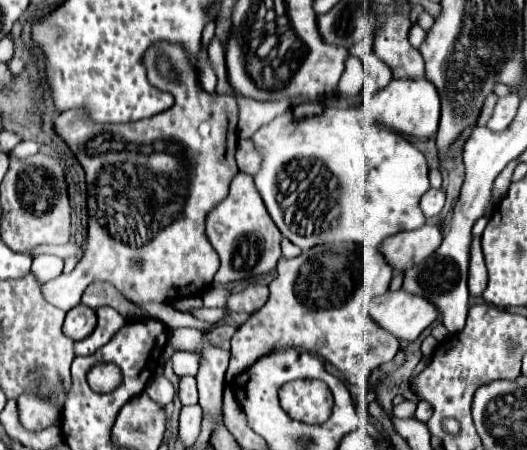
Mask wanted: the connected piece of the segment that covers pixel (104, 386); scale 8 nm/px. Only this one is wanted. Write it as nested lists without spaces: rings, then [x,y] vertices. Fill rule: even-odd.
[[[113,363],[97,364],[89,370],[89,386],[95,392],[111,392],[121,381],[121,371]]]

